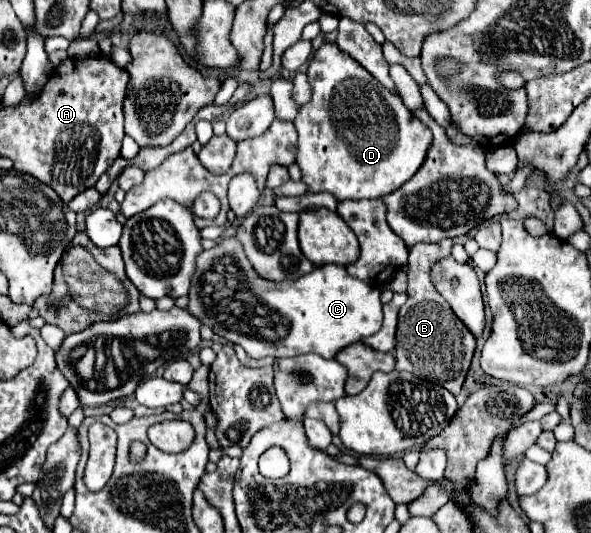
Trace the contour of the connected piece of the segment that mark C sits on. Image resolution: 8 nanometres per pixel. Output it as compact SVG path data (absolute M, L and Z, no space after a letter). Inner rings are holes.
M235 237L223 239L217 247L203 251L197 257L197 271L189 289L189 313L193 313L201 323L209 325L213 333L225 337L231 343L241 345L253 359L263 357L293 357L297 353L317 353L325 359L333 359L337 351L345 349L369 337L381 329L383 311L379 301L379 289L369 287L365 281L351 277L341 265L315 267L311 273L299 277L297 281L271 283L261 279L249 259L243 253L241 243Z

